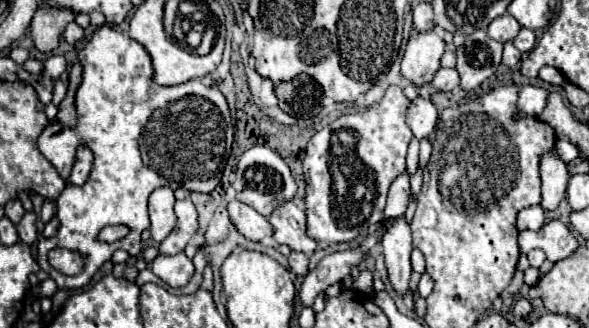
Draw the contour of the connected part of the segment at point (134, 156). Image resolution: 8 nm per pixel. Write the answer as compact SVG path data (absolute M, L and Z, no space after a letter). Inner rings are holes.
M98 27L86 43L86 47L78 53L78 59L84 67L82 83L76 93L76 113L78 113L78 125L76 127L66 127L52 123L48 125L40 139L38 139L38 149L42 155L58 169L62 179L70 177L72 165L74 165L74 155L76 147L80 143L88 143L88 147L94 153L94 165L90 171L90 177L84 185L72 185L68 183L66 189L60 193L56 199L56 215L60 219L60 227L54 237L50 239L40 239L38 241L38 265L50 273L50 277L56 281L60 289L80 289L88 285L92 275L106 263L110 261L112 253L116 249L124 249L130 255L138 255L142 249L140 233L150 227L148 219L148 195L158 189L158 187L170 187L176 191L178 187L184 187L188 191L200 191L200 193L210 193L214 187L220 183L224 165L230 155L230 147L234 141L234 127L228 111L228 103L224 95L214 89L214 87L204 87L198 79L192 79L188 83L182 83L178 87L160 87L152 79L152 61L146 49L130 39L126 33L114 31L112 27ZM106 225L128 225L132 231L126 239L108 245L96 239L102 227ZM52 249L68 249L78 253L84 259L84 269L74 275L66 277L58 269L50 267L48 263L48 253Z

